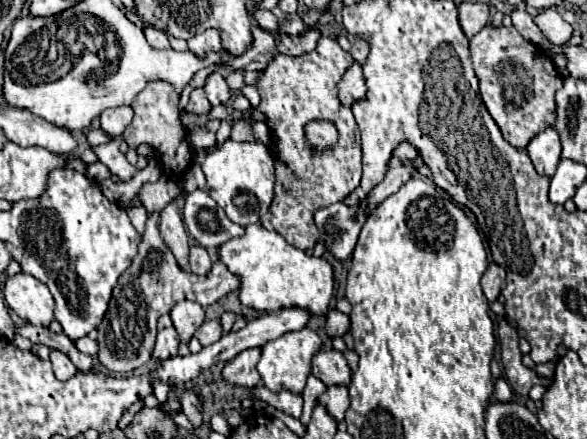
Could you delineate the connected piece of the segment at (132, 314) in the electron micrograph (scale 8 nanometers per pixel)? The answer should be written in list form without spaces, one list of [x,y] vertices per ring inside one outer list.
[[[149,214],[137,258],[121,274],[117,286],[113,288],[109,310],[105,312],[103,322],[95,330],[95,340],[99,344],[97,360],[101,362],[101,366],[105,366],[109,372],[115,374],[133,372],[151,360],[157,334],[157,320],[159,316],[171,312],[171,308],[177,302],[201,294],[201,306],[207,308],[209,304],[217,302],[225,294],[239,288],[237,276],[233,276],[229,268],[225,268],[225,264],[221,262],[217,262],[207,276],[201,276],[201,284],[197,282],[195,274],[183,272],[157,230],[157,218],[159,214]]]

